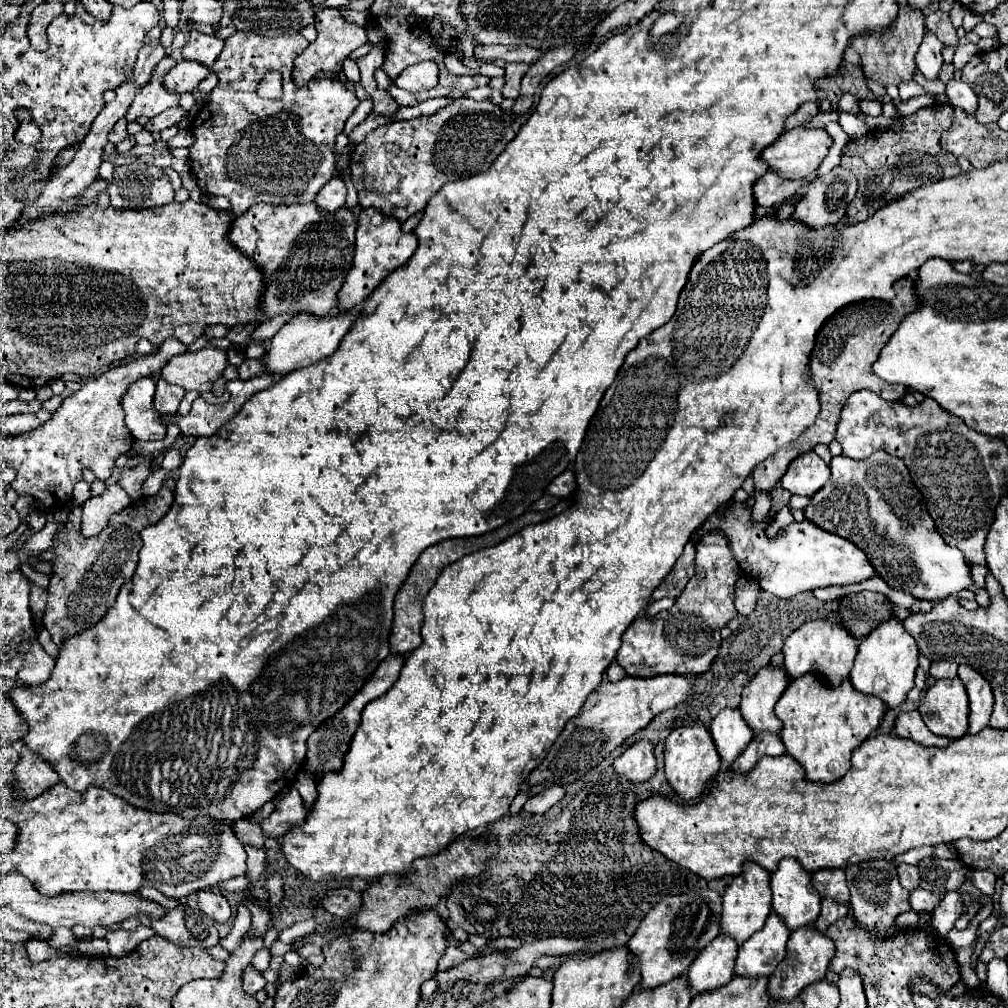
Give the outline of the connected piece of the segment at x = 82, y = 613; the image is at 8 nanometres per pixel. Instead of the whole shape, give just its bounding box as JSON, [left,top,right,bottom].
[44,477,176,645]

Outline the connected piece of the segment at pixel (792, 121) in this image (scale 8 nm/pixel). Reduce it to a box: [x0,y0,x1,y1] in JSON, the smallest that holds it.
[784,103,820,129]

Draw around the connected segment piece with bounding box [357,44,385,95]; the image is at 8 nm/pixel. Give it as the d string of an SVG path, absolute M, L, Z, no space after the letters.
M372 44L372 50L357 61L360 70L360 81L368 95L372 95L378 87L374 73L376 69L382 67L385 57L381 44Z

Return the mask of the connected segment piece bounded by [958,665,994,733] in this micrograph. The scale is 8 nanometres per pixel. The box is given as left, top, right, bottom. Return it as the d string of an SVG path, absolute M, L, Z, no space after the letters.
M968 665L958 667L958 677L966 685L966 691L970 697L968 733L980 733L988 725L990 715L992 715L992 701L994 701L992 687L988 685L988 681L984 681L984 677L980 677L980 673L976 673L976 669Z

